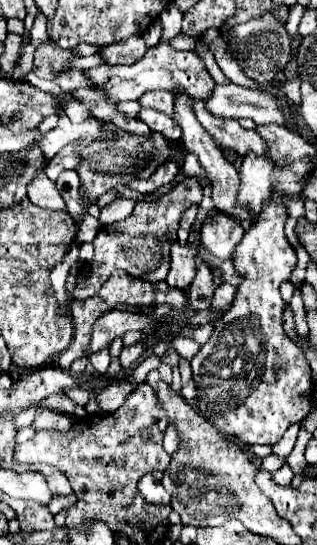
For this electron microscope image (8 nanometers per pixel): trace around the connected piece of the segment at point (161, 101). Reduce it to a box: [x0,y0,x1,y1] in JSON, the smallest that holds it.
[138,90,172,116]

